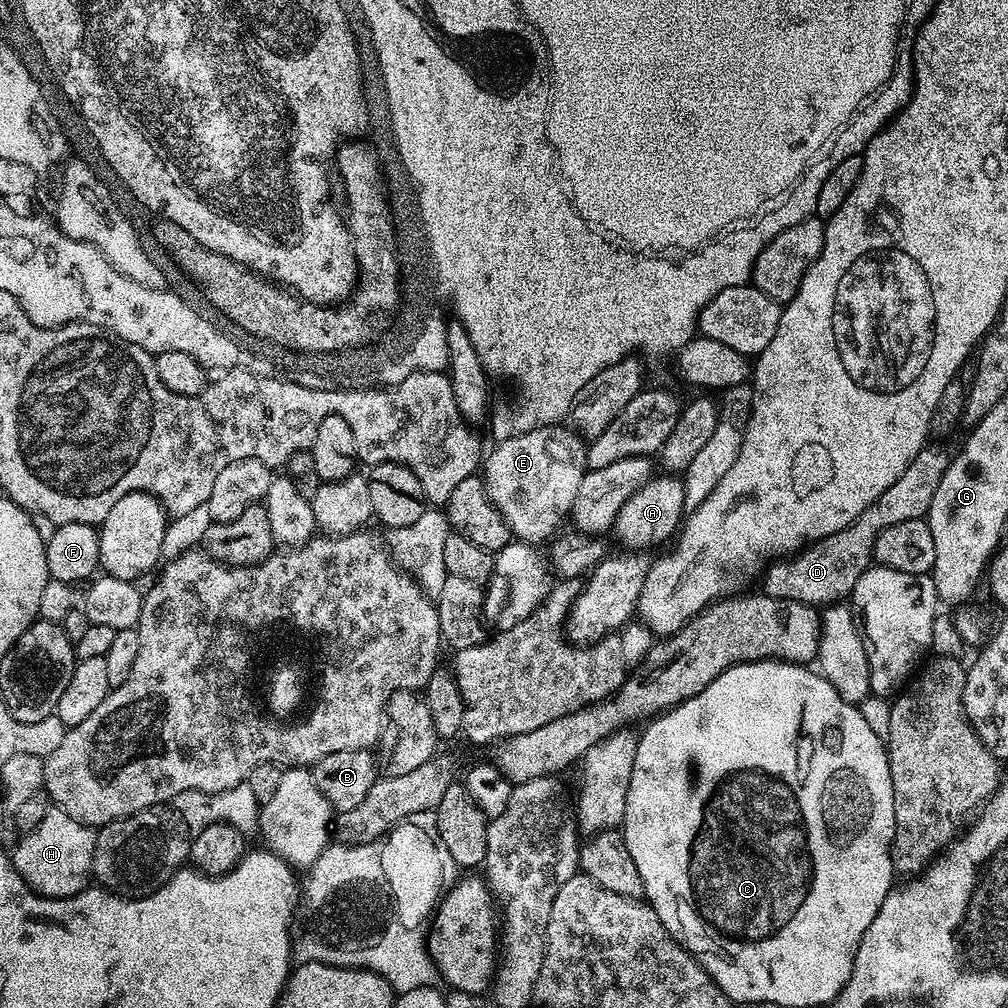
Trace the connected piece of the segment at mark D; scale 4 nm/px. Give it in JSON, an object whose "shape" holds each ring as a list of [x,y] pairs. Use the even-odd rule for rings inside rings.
{"shape":[[[925,446],[919,454],[902,470],[902,474],[873,504],[866,506],[848,528],[838,530],[821,540],[807,545],[791,558],[777,559],[763,569],[764,586],[762,592],[776,599],[793,600],[811,606],[827,606],[851,597],[858,578],[873,563],[875,540],[887,527],[900,522],[927,517],[930,502],[942,482],[950,463],[950,452],[944,448]]]}

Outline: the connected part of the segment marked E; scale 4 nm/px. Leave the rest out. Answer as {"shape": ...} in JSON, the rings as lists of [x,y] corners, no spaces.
{"shape":[[[562,424],[542,426],[510,436],[483,459],[482,479],[487,496],[502,514],[515,539],[521,543],[542,544],[572,511],[574,497],[587,469],[587,447],[580,434]]]}

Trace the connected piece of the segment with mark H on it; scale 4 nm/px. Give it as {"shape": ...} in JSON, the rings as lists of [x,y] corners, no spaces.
{"shape":[[[49,807],[46,818],[34,830],[23,833],[19,837],[20,841],[16,844],[16,849],[11,849],[10,855],[12,864],[28,887],[42,896],[53,898],[63,898],[65,896],[76,896],[79,892],[89,887],[90,877],[92,876],[92,859],[94,858],[94,842],[96,841],[96,832],[89,825],[78,822],[70,818],[61,808]]]}

